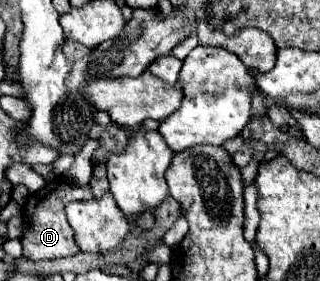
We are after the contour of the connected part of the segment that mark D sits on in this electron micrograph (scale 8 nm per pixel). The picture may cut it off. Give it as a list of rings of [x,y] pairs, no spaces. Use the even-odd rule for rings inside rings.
[[[55,178],[51,182],[47,182],[41,190],[29,194],[29,200],[25,202],[25,216],[27,216],[27,226],[29,230],[23,234],[21,244],[23,244],[23,256],[29,260],[57,260],[57,258],[65,258],[65,256],[73,256],[79,252],[75,240],[73,240],[73,230],[67,224],[65,218],[65,206],[69,202],[77,202],[77,200],[91,200],[93,192],[91,186],[77,186],[65,178]]]

